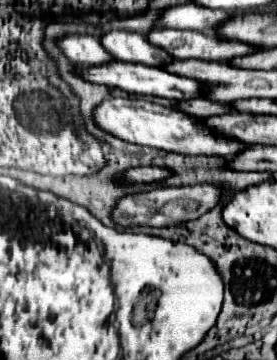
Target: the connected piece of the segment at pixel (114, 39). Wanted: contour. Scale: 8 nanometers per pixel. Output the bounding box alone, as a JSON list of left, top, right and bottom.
[101,30,173,68]

